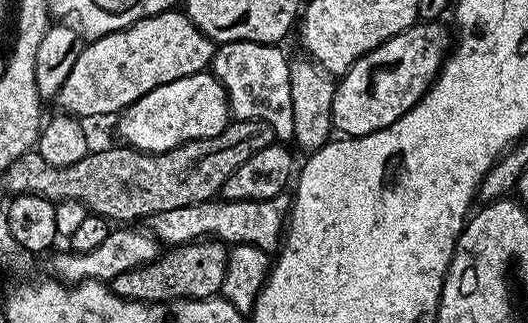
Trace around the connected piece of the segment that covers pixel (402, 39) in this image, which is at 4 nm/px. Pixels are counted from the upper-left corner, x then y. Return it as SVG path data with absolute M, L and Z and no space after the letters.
M438 21L415 23L409 25L404 31L400 31L400 35L392 35L392 39L380 43L380 47L356 59L356 63L352 63L347 73L341 74L340 80L334 86L334 98L332 99L334 129L342 132L339 134L346 137L363 137L396 123L396 119L405 115L424 96L438 77L442 62L446 60L448 50L452 45L452 33L449 28L447 29Z

